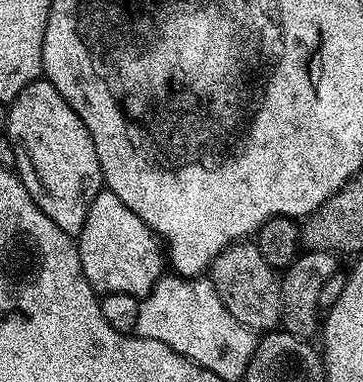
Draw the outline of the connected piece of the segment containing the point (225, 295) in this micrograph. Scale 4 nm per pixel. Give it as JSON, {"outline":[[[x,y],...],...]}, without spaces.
{"outline":[[[237,243],[224,249],[210,266],[210,280],[226,311],[230,311],[230,315],[246,328],[263,335],[283,322],[284,300],[277,274],[262,258],[257,244]]]}

